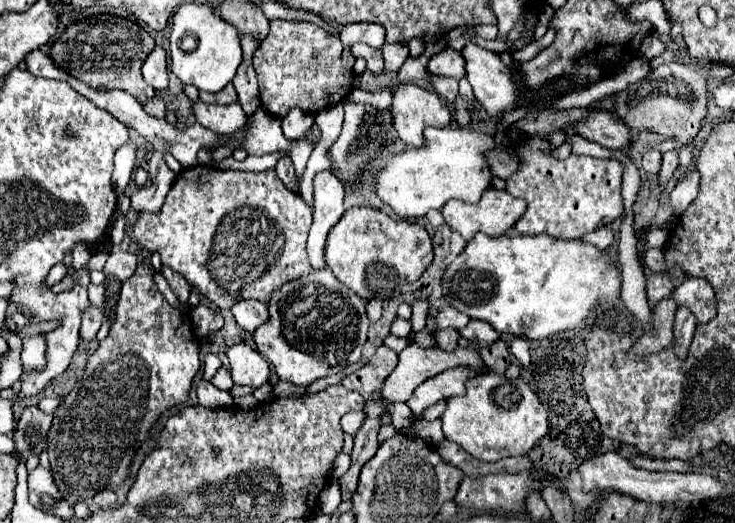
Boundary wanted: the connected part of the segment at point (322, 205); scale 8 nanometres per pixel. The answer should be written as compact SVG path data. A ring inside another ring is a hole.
M323 170L313 176L315 184L315 212L313 212L313 226L309 230L307 240L307 254L311 268L319 270L325 268L325 242L329 230L341 220L345 206L343 206L343 184L335 178L333 172Z

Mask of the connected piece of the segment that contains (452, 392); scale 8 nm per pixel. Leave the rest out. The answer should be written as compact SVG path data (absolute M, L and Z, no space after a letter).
M451 368L445 370L443 374L437 374L429 380L425 380L421 386L417 386L417 390L413 392L413 396L405 402L411 412L423 412L427 406L437 404L439 400L445 400L449 396L461 396L465 394L465 380L473 378L475 374L469 368Z

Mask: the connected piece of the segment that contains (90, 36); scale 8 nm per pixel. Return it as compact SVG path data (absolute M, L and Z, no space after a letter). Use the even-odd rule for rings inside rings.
M97 14L71 24L65 34L51 46L51 58L55 64L59 64L59 68L71 72L73 78L83 80L93 88L119 88L145 104L155 96L155 90L145 84L141 76L141 64L153 48L153 38L139 24L119 16Z

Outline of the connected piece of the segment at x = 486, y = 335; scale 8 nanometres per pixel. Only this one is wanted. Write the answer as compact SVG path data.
M469 320L469 324L459 330L459 334L465 340L475 340L479 346L493 344L499 338L499 334L489 324L485 324L483 320Z

